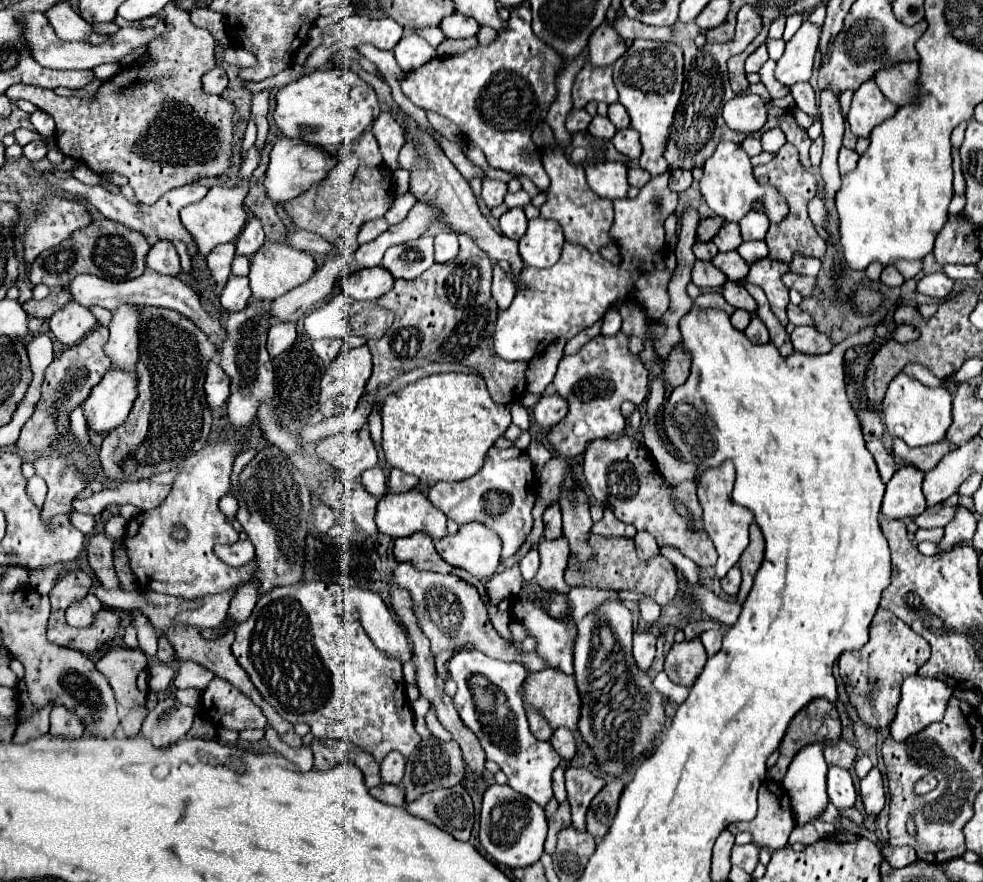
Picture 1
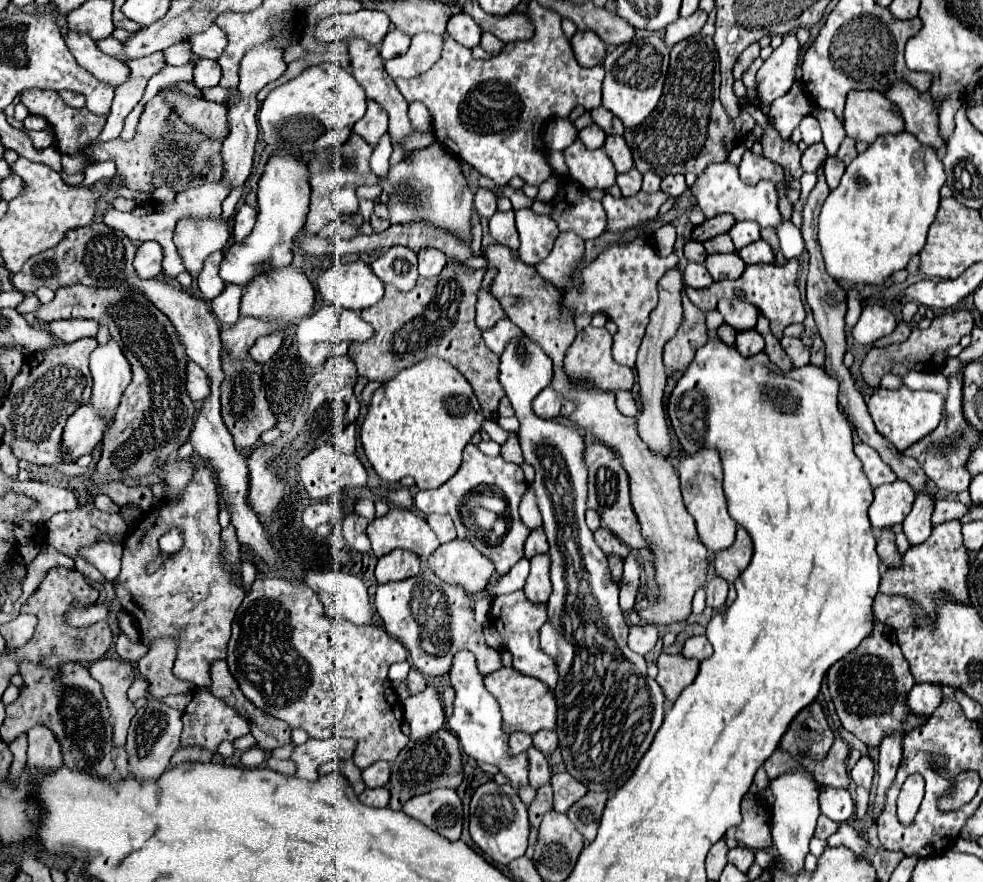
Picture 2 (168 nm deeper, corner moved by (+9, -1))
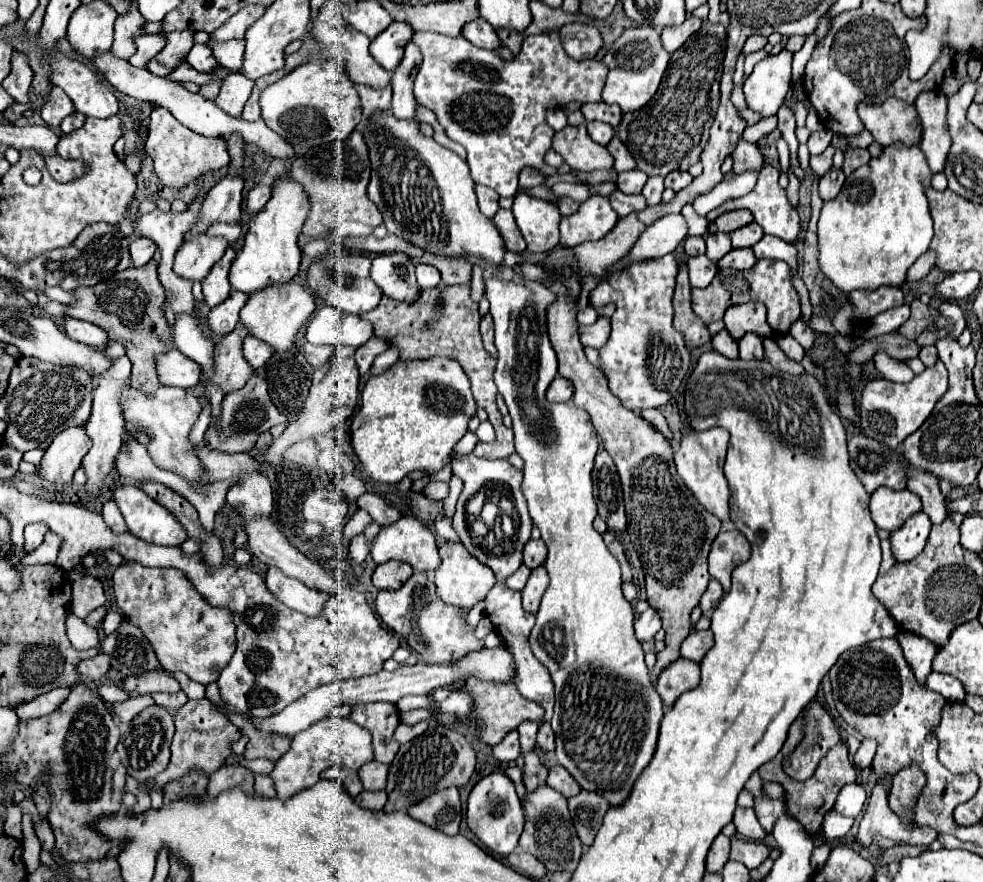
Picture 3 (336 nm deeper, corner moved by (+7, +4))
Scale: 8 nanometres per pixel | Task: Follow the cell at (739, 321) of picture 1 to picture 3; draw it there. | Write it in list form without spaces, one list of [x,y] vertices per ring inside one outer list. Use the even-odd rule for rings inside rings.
[[[722,329],[720,333],[716,333],[712,337],[712,347],[720,355],[724,355],[728,359],[736,359],[738,357],[738,343],[736,343],[736,339],[732,339],[732,335],[726,329]]]

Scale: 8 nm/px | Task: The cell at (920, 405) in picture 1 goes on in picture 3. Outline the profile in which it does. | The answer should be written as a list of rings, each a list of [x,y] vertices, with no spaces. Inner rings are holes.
[[[940,359],[924,373],[916,375],[910,383],[892,383],[886,379],[870,381],[864,387],[864,395],[858,405],[864,435],[896,449],[908,435],[912,435],[928,419],[928,415],[934,411],[936,403],[946,391],[948,391],[948,371]]]

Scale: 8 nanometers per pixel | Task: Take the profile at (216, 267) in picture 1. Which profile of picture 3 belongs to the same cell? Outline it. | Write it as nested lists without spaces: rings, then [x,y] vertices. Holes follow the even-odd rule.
[[[232,247],[226,249],[226,253],[222,255],[220,261],[216,261],[210,269],[210,273],[204,277],[202,281],[202,293],[204,293],[204,301],[214,307],[218,303],[222,303],[228,295],[230,295],[230,283],[228,283],[228,269],[232,259],[236,257],[236,251]]]

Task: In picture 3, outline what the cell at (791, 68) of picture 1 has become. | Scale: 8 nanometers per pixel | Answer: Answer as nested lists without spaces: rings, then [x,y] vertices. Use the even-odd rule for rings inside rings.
[[[782,49],[778,55],[762,59],[746,77],[744,95],[752,111],[758,111],[762,117],[776,115],[790,89],[790,63],[792,53]]]

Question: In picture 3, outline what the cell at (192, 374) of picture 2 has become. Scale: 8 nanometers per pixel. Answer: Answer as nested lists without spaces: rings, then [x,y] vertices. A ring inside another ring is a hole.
[[[178,349],[160,355],[156,369],[162,385],[172,385],[182,389],[194,389],[200,383],[202,375],[202,367],[196,361],[182,355]]]

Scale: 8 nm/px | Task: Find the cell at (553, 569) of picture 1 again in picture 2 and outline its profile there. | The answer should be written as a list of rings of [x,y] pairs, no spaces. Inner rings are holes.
[[[546,554],[534,556],[530,560],[530,576],[524,586],[524,594],[532,604],[544,604],[552,592],[550,584],[550,560]]]

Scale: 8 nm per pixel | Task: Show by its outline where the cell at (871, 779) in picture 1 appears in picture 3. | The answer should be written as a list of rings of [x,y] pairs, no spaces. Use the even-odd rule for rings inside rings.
[[[864,739],[860,749],[856,751],[854,755],[854,765],[858,771],[866,769],[872,765],[872,759],[874,759],[874,753],[876,753],[876,741],[874,739]]]

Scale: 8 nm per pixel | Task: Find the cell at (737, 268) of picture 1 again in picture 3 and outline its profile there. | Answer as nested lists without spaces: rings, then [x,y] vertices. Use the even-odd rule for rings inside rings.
[[[732,249],[732,251],[726,253],[716,265],[718,265],[720,269],[732,267],[732,269],[744,271],[744,269],[750,269],[754,263],[756,263],[756,257],[754,257],[752,249]]]

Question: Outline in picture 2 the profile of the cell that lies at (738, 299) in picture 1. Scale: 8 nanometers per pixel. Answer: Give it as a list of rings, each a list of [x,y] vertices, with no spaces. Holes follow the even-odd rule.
[[[726,298],[718,302],[718,312],[724,316],[724,322],[730,324],[736,332],[752,330],[760,316],[758,308],[754,308],[752,304],[744,300],[726,300]]]

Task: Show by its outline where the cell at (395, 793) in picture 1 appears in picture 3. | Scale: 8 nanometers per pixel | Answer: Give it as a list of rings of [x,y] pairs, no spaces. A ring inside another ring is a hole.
[[[362,791],[354,801],[356,801],[360,807],[380,811],[380,809],[384,809],[386,799],[388,799],[386,791]]]

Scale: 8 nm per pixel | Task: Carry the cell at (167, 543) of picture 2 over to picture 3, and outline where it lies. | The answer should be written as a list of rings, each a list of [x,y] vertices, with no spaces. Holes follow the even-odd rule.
[[[120,485],[112,497],[136,537],[154,545],[182,545],[186,541],[186,533],[176,517],[136,485]]]

